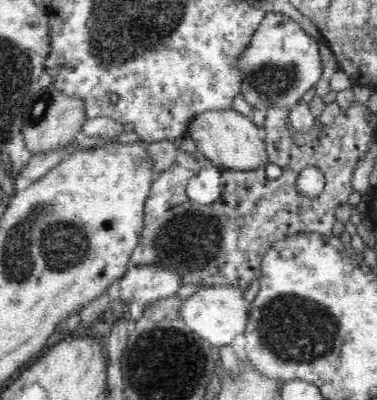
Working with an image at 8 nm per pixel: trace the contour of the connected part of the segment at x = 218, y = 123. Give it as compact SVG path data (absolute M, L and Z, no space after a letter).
M233 108L227 110L210 110L195 115L187 128L197 146L197 151L208 160L232 171L248 171L257 168L266 159L266 144L263 129L254 124L248 116L240 114Z

